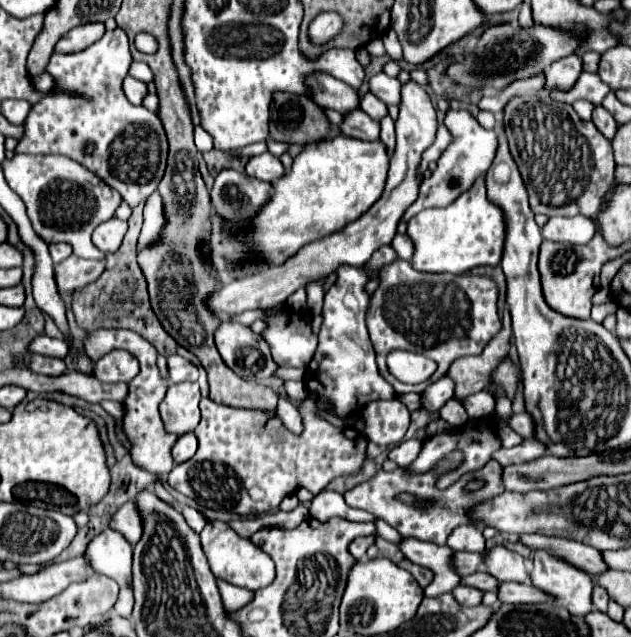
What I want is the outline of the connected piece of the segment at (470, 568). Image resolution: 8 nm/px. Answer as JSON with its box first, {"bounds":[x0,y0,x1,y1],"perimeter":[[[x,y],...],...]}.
{"bounds":[455,553,483,575],"perimeter":[[[455,553],[455,567],[463,571],[463,575],[471,575],[479,569],[483,569],[483,553]]]}

